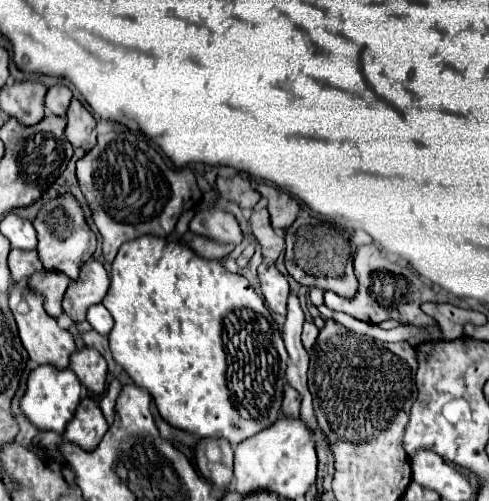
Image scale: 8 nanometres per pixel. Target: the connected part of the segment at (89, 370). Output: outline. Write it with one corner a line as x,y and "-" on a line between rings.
83,348
71,356
69,368
77,374
79,382
93,392
95,396
101,396
105,392
105,376
107,376
107,362
95,348

